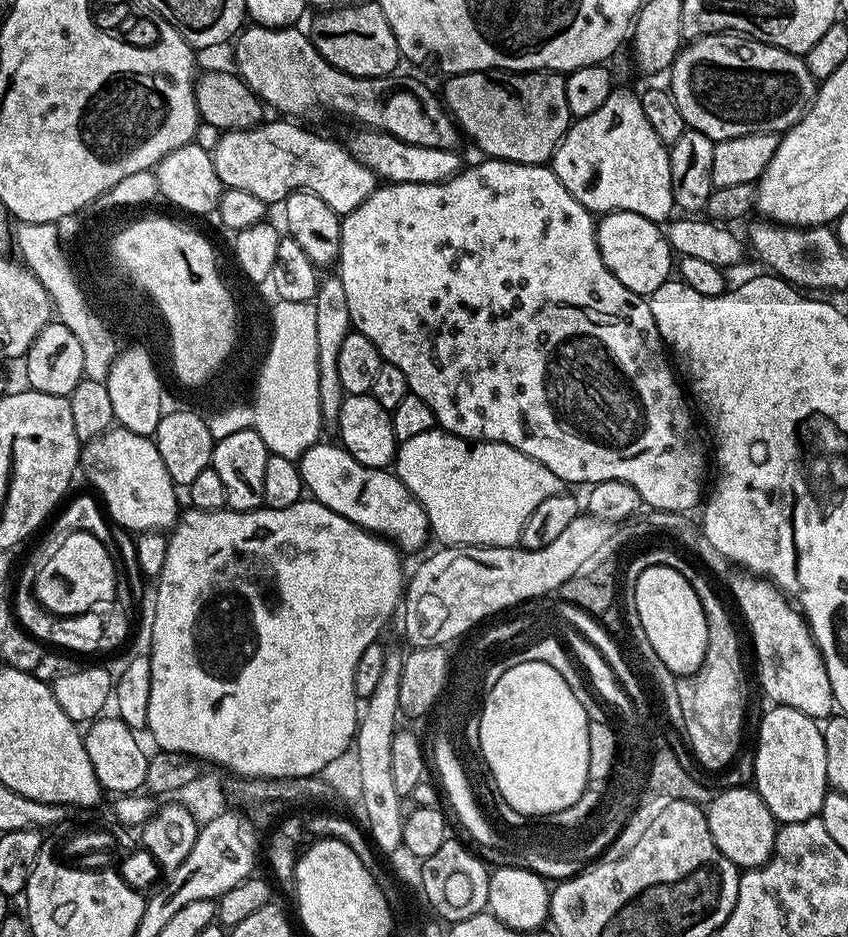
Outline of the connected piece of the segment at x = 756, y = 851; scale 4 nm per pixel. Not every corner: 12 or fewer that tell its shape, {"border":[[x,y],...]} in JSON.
{"border":[[751,787],[706,805],[714,846],[737,868],[771,858],[778,821]]}

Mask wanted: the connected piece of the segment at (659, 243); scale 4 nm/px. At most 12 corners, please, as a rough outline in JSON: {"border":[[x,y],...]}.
{"border":[[603,213],[602,262],[647,298],[673,275],[665,229],[640,214]]}

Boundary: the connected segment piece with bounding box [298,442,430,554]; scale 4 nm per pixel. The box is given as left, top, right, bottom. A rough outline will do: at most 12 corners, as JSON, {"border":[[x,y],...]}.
{"border":[[339,443],[299,458],[307,495],[395,542],[428,540],[429,509]]}

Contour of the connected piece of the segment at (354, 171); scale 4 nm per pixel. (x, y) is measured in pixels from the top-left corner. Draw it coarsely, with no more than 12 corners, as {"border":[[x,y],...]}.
{"border":[[269,119],[211,149],[224,188],[313,192],[341,218],[378,187],[343,143]]}

